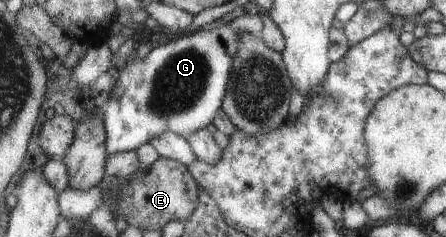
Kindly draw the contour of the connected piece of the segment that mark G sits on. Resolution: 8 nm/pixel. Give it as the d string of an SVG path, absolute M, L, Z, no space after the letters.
M218 23L214 29L198 30L181 34L180 37L154 45L146 57L130 57L114 70L116 79L108 107L105 107L102 117L107 130L107 154L125 153L151 143L152 139L160 137L166 131L174 131L188 138L196 131L206 129L218 111L223 110L224 99L230 85L230 75L234 67L234 57L238 55L238 45L243 32L238 32L229 23Z

